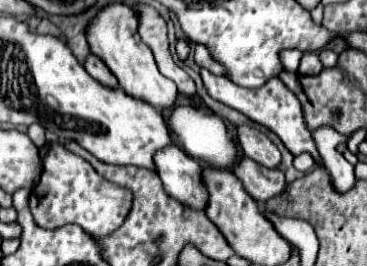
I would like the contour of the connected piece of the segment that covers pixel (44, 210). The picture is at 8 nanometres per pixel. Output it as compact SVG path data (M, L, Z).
M52 142L50 152L44 158L40 184L34 190L44 190L32 194L28 202L34 222L40 228L78 224L86 232L106 238L124 224L132 208L132 192L128 188L120 188L106 178L100 178L100 174L86 160L70 154L60 142Z

